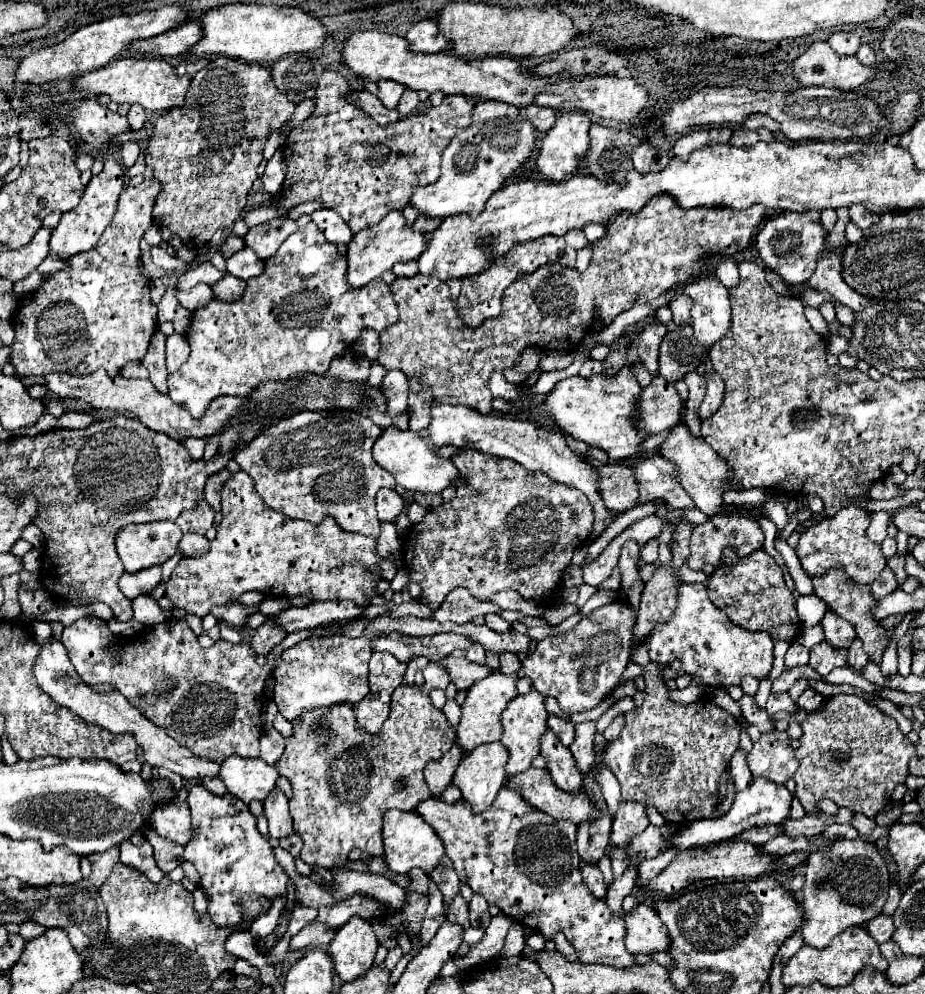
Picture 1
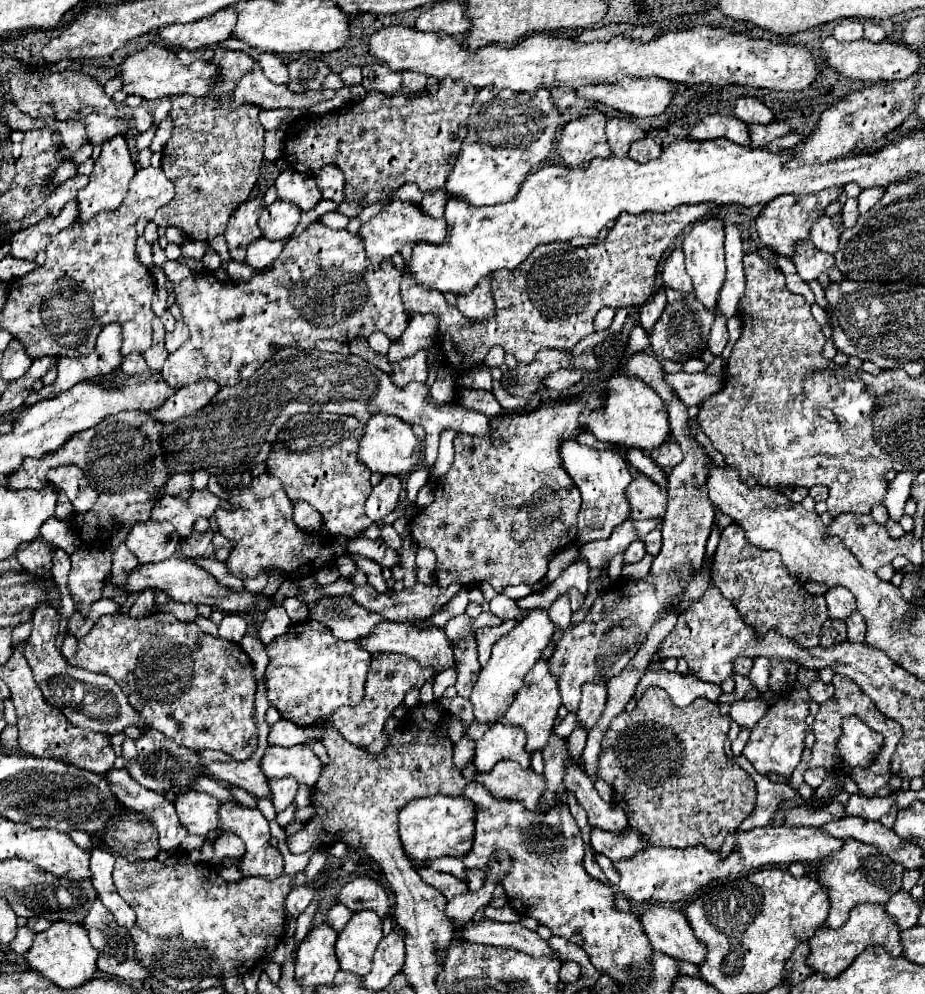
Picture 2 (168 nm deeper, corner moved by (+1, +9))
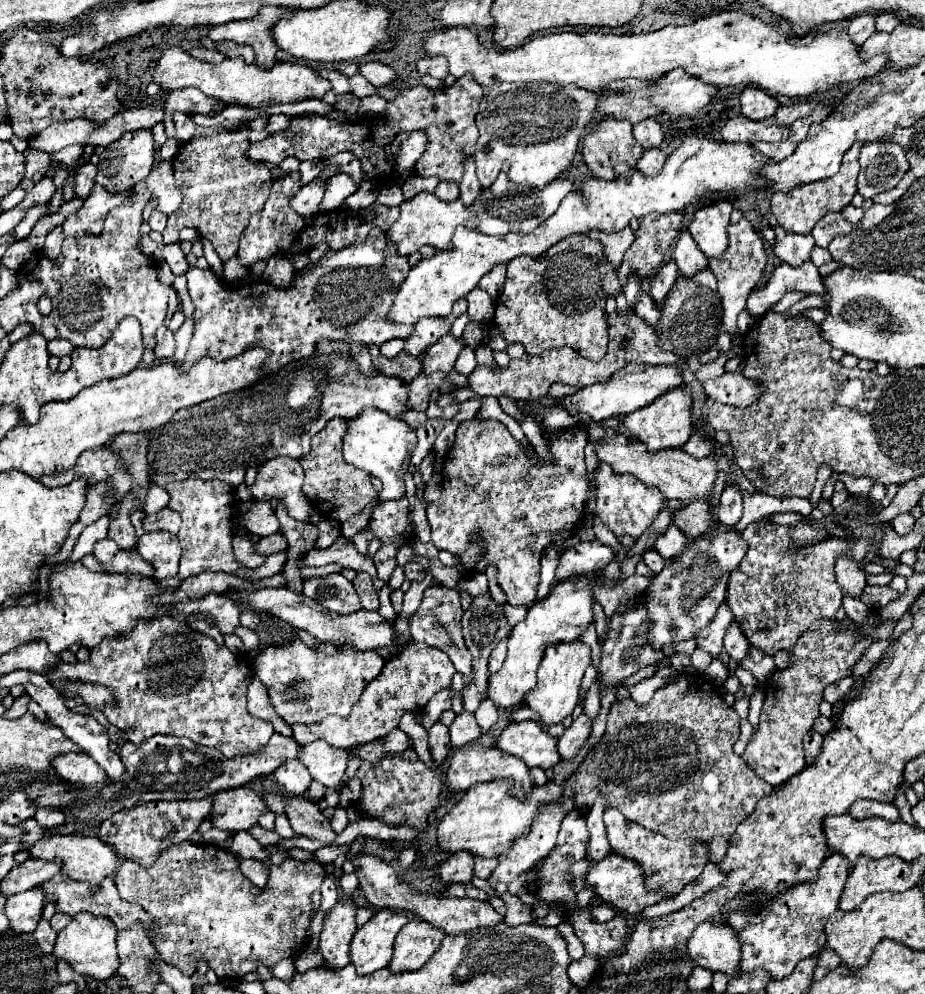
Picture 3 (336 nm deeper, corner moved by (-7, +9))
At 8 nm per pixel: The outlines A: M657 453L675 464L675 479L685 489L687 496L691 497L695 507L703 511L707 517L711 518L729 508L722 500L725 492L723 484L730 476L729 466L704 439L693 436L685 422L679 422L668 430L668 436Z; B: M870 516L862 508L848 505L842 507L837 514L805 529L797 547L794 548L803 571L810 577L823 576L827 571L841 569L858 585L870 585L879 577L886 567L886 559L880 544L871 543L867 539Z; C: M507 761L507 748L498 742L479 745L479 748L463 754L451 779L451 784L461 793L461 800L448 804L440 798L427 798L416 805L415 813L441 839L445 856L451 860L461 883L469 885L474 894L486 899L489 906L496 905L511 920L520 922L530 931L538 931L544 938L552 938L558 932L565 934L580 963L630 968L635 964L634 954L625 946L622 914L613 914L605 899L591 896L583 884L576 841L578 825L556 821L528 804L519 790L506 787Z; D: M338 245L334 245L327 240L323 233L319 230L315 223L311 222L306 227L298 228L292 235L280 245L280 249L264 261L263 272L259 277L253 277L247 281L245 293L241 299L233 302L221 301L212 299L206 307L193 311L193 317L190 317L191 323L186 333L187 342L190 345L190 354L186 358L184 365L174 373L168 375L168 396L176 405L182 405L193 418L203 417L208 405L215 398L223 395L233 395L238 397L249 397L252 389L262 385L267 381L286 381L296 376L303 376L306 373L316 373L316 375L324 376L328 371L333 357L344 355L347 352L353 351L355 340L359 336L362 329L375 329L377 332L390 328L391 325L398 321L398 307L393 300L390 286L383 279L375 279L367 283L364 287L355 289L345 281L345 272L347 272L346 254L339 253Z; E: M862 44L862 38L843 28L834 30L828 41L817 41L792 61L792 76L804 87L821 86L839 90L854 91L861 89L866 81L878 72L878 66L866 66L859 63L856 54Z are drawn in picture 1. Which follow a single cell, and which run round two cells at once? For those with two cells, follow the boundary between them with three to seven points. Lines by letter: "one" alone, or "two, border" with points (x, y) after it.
A: one
B: one
C: two, border (505, 786), (496, 793), (494, 799), (481, 812), (474, 813), (461, 800)
D: one
E: two, border (826, 41), (838, 55), (855, 56)

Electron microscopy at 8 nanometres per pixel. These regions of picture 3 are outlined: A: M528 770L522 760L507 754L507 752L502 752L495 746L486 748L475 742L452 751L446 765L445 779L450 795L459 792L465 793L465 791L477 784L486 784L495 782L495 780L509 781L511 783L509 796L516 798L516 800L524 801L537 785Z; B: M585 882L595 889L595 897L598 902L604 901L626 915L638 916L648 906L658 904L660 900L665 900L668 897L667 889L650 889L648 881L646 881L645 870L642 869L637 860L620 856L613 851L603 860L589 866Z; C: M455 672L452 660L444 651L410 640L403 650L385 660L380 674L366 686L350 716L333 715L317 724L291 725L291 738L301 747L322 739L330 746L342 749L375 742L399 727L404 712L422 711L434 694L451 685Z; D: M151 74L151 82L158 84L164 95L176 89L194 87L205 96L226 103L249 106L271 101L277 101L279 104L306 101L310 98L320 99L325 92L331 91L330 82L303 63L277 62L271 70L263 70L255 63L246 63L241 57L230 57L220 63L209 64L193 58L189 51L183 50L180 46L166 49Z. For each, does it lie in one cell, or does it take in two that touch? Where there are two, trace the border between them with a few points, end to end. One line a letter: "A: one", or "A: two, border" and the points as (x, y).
A: one
B: one
C: one
D: one

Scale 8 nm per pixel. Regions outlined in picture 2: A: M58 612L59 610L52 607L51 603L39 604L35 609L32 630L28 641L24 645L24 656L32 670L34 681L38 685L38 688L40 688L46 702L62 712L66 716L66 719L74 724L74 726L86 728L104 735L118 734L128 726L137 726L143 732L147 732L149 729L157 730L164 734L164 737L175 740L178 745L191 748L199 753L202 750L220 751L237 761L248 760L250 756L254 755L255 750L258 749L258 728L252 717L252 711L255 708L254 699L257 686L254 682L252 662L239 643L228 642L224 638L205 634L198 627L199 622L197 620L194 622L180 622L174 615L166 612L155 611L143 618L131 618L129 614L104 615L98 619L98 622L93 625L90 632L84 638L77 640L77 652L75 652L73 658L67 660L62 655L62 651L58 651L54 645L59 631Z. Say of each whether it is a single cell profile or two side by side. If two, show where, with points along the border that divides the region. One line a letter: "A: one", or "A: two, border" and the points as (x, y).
A: two, border (66, 661), (71, 665), (82, 667), (95, 673), (109, 675), (148, 729)

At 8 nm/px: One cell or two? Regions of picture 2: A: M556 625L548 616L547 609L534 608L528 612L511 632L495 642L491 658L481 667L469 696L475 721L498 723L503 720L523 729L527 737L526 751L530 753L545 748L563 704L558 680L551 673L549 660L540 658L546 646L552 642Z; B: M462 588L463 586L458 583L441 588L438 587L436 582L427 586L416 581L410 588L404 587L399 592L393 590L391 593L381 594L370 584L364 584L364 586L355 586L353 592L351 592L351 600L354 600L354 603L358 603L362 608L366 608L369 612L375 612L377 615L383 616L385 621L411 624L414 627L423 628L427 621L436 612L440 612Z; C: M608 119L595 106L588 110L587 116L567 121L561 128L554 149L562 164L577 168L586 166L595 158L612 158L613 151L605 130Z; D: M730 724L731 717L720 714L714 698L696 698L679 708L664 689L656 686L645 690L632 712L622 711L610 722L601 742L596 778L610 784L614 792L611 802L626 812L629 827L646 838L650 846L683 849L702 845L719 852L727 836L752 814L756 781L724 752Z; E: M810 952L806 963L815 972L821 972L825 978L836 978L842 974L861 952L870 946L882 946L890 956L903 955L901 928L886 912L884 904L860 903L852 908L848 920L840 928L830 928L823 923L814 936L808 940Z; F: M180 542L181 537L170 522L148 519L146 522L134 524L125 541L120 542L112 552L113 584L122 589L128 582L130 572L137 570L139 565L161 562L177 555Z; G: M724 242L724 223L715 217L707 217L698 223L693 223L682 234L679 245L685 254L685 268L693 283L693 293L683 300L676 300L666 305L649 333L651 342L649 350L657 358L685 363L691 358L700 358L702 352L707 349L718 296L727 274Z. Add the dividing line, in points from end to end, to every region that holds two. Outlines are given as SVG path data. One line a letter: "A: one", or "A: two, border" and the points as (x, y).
A: two, border (539, 657), (525, 674), (523, 683), (517, 689), (513, 700), (503, 713), (502, 719)
B: one
C: one
D: one
E: one
F: two, border (125, 541), (125, 545), (135, 556), (139, 564)
G: two, border (692, 293), (708, 310), (714, 311)

